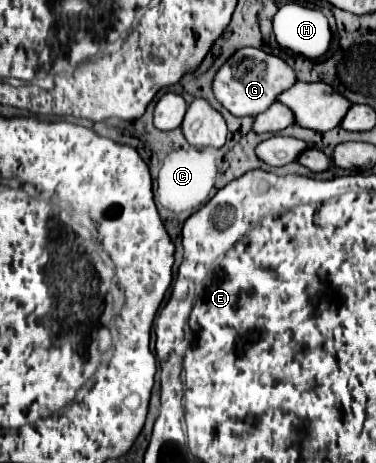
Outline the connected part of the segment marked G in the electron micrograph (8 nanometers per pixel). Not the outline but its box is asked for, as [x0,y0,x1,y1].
[214,47,296,117]

